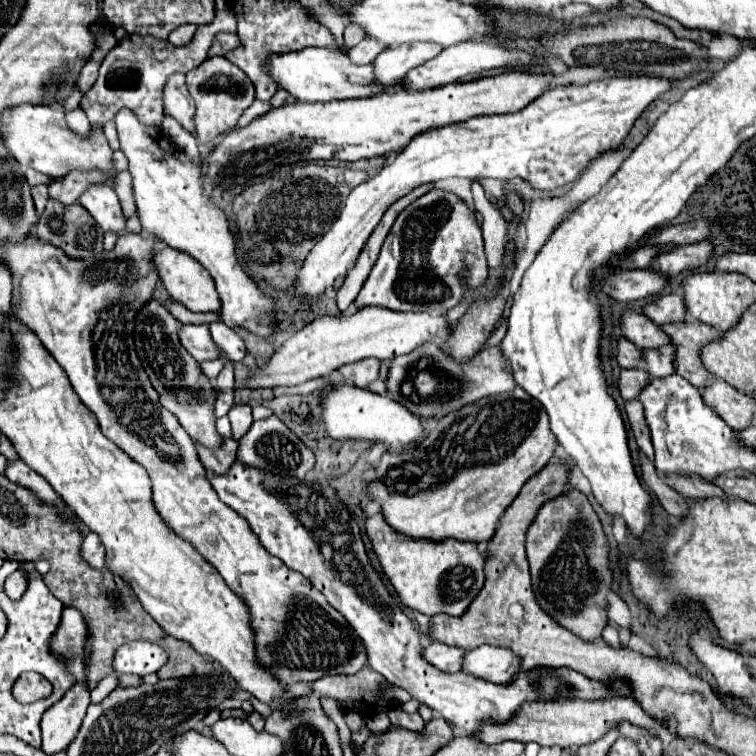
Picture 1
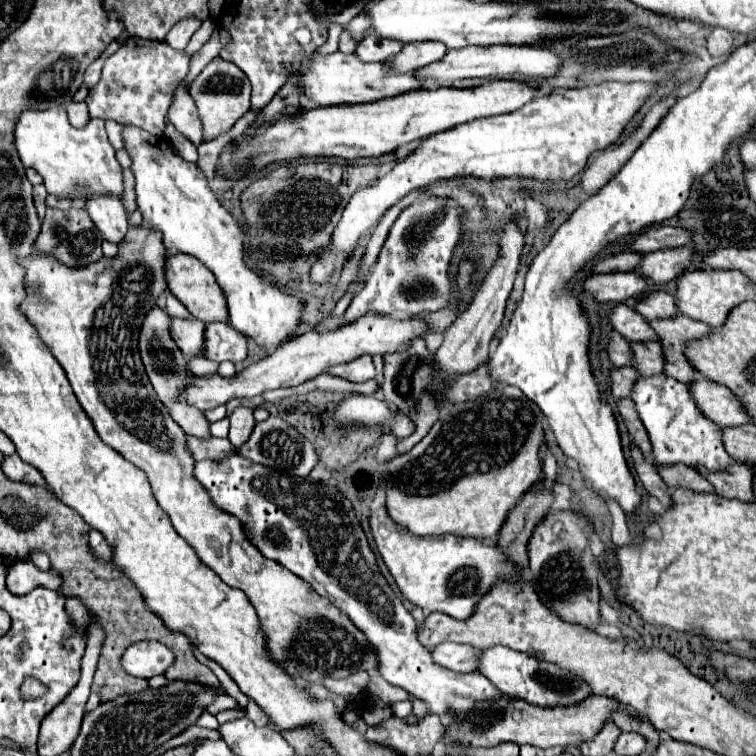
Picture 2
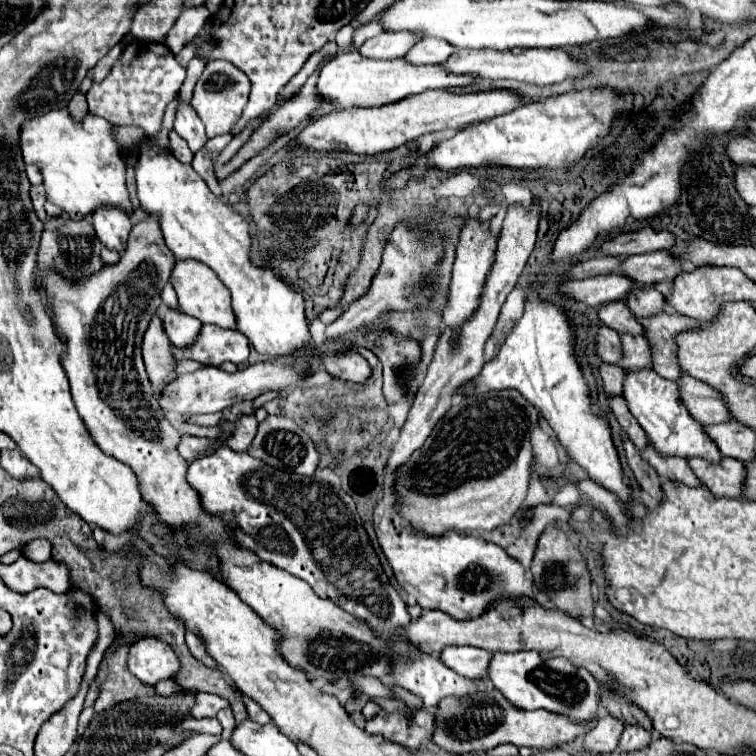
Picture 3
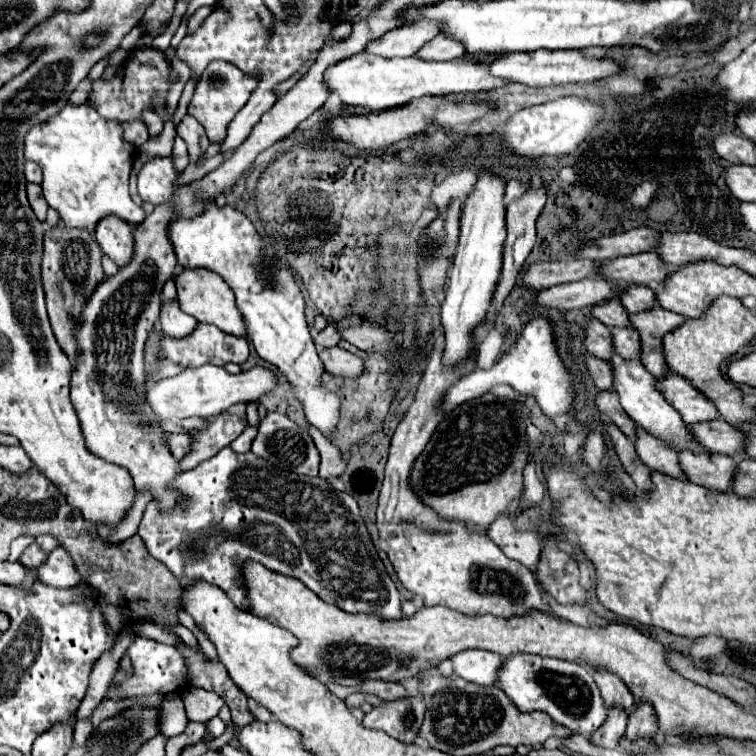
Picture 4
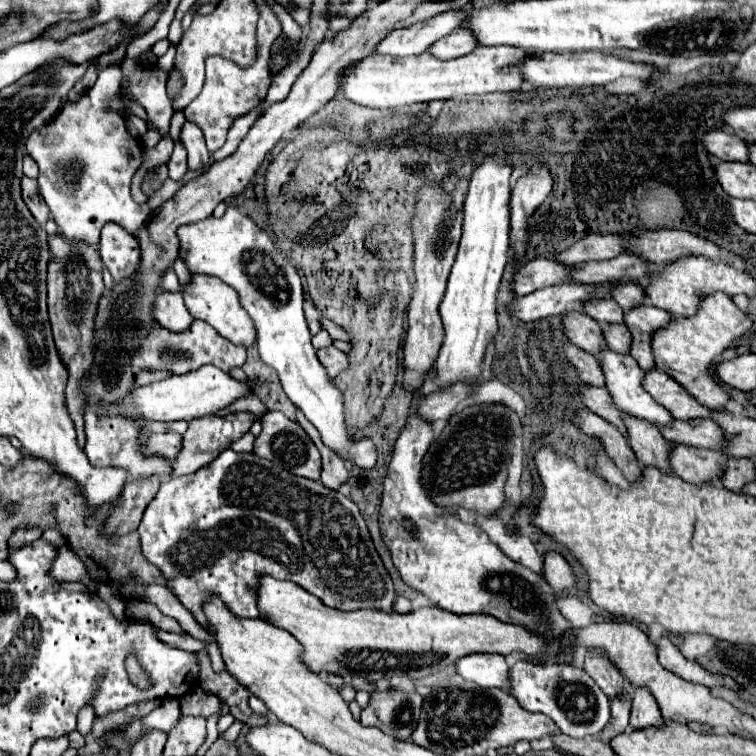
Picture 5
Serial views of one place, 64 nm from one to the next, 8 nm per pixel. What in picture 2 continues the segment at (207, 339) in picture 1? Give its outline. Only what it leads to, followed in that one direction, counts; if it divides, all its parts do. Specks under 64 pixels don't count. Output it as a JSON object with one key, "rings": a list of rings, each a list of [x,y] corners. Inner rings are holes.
{"rings":[[[172,318],[172,338],[182,348],[184,356],[202,358],[204,356],[204,328],[200,320],[178,320]]]}

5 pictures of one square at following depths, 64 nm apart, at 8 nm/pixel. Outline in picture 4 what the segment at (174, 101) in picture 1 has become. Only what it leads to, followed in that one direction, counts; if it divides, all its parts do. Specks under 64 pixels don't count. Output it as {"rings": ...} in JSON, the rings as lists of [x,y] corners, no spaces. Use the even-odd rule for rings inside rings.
{"rings":[[[186,114],[178,128],[176,128],[176,134],[188,144],[188,152],[190,152],[190,162],[196,162],[198,156],[202,156],[210,144],[206,132],[204,132],[204,126],[190,114]]]}

